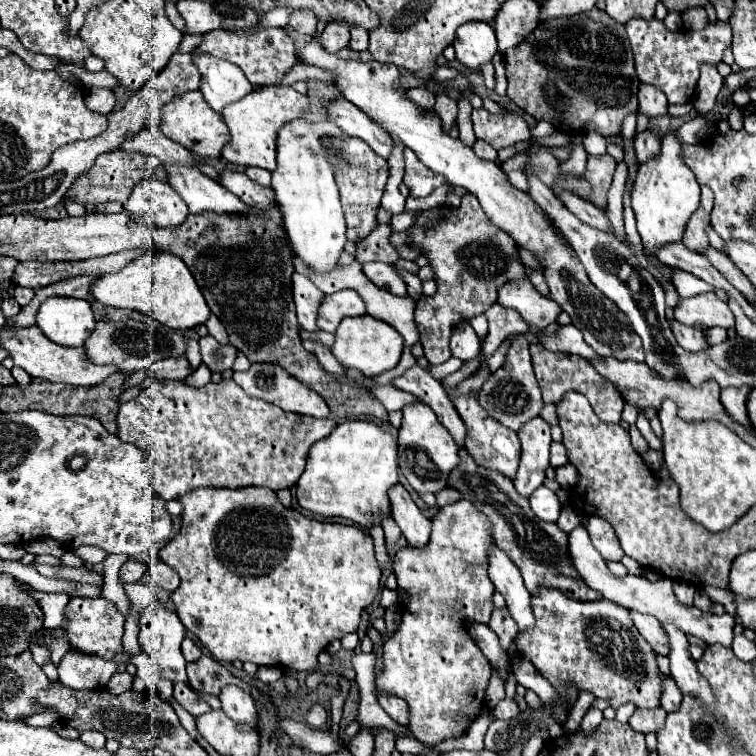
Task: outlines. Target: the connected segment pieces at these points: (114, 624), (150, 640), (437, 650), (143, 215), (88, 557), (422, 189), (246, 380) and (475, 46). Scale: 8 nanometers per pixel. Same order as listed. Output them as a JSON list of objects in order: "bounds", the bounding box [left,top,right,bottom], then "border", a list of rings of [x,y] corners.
[{"bounds":[65,597,125,657],"border":[[[73,597],[69,605],[65,607],[65,615],[69,617],[69,625],[65,627],[67,637],[71,647],[75,649],[85,649],[85,653],[97,653],[101,657],[113,657],[123,649],[121,637],[123,637],[123,625],[125,625],[125,615],[117,611],[115,603],[109,599],[81,599]]]},{"bounds":[139,599,187,683],"border":[[[159,599],[147,607],[139,618],[139,643],[143,647],[143,651],[163,669],[163,677],[171,679],[173,683],[177,681],[187,681],[187,673],[185,673],[185,659],[181,655],[181,641],[185,639],[185,627],[179,621],[177,613],[173,609],[167,609]]]},{"bounds":[375,499,495,743],"border":[[[461,499],[453,505],[441,507],[437,517],[433,517],[433,533],[425,549],[405,547],[393,557],[393,569],[401,589],[409,593],[409,599],[401,603],[401,625],[395,635],[383,645],[383,667],[375,673],[375,687],[401,697],[411,707],[409,729],[421,743],[441,743],[447,737],[463,735],[469,725],[477,719],[479,709],[483,707],[485,685],[489,681],[491,663],[475,641],[467,635],[461,615],[471,621],[489,623],[493,611],[493,581],[487,575],[489,569],[489,551],[495,547],[493,529],[489,517],[479,513],[475,505],[467,499]]]},{"bounds":[123,177,187,227],"border":[[[157,177],[139,181],[123,209],[143,225],[175,227],[187,219],[185,201],[171,189],[169,183]]]},{"bounds":[73,547,107,565],"border":[[[77,547],[77,549],[73,549],[73,553],[75,553],[79,559],[83,559],[85,565],[101,563],[101,561],[107,557],[107,553],[105,553],[103,549],[97,549],[97,547]]]},{"bounds":[403,147,445,197],"border":[[[405,147],[403,183],[409,187],[411,197],[427,197],[445,183],[445,177],[437,177],[435,173],[429,173],[429,169],[425,169],[425,165],[415,157],[415,153]]]},{"bounds":[233,363,331,417],"border":[[[253,363],[251,369],[245,371],[245,373],[233,373],[233,379],[247,395],[265,399],[265,401],[269,401],[269,403],[273,403],[273,405],[277,405],[277,407],[281,407],[285,411],[293,411],[293,413],[301,413],[301,415],[313,415],[313,417],[329,417],[329,413],[331,413],[327,403],[319,397],[319,393],[315,393],[313,389],[309,389],[307,385],[297,381],[281,365]]]},{"bounds":[453,23,497,71],"border":[[[465,23],[457,29],[453,41],[457,59],[471,71],[481,71],[485,63],[491,63],[497,55],[495,31],[489,23]]]}]

